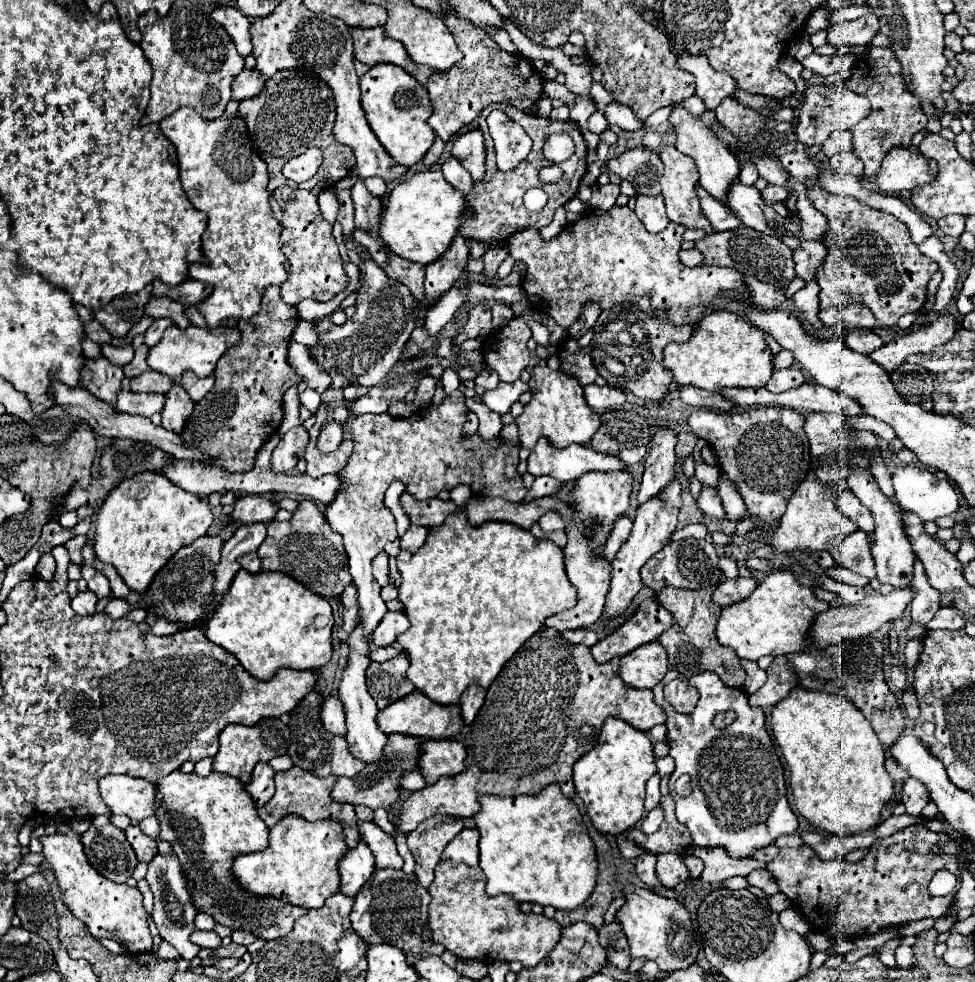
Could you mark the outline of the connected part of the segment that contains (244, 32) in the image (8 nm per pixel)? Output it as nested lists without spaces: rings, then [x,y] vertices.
[[[218,6],[212,12],[212,18],[218,20],[218,24],[226,28],[226,32],[230,32],[238,52],[242,56],[248,56],[250,54],[250,20],[234,6]]]

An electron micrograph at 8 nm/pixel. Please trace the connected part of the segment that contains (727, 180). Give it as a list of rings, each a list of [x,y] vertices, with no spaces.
[[[676,108],[668,122],[672,126],[672,132],[676,134],[676,148],[696,162],[696,168],[700,172],[700,186],[710,196],[714,196],[718,202],[724,204],[728,200],[730,186],[734,184],[734,180],[738,180],[740,166],[736,156],[726,148],[726,144],[722,144],[720,140],[714,140],[714,132],[710,132],[710,126],[716,124],[714,112],[706,110],[702,116],[692,116],[684,108]]]

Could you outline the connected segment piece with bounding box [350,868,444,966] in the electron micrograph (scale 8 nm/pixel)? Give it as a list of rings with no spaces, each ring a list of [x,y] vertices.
[[[394,868],[374,870],[372,880],[356,896],[350,920],[358,936],[362,936],[368,944],[392,944],[406,954],[408,966],[414,966],[418,958],[432,954],[442,956],[444,952],[444,948],[428,948],[422,940],[422,928],[428,922],[428,904],[430,894],[418,884],[418,878],[414,874],[406,874]]]

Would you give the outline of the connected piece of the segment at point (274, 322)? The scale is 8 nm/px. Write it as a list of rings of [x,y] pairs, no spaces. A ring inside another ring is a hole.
[[[270,286],[262,294],[260,312],[256,314],[256,324],[244,322],[240,326],[242,342],[220,358],[218,368],[214,372],[216,378],[214,390],[194,406],[194,414],[188,420],[182,434],[186,444],[198,444],[198,448],[206,448],[206,452],[218,452],[220,458],[218,462],[214,462],[216,466],[224,466],[228,472],[250,472],[254,468],[254,460],[260,446],[266,442],[268,436],[272,436],[272,432],[278,430],[284,414],[282,396],[290,386],[298,386],[302,382],[302,378],[288,364],[288,342],[296,324],[298,324],[296,308],[282,302],[278,286]]]

